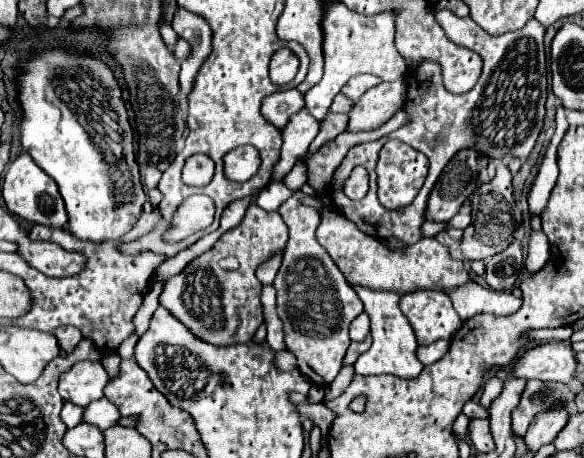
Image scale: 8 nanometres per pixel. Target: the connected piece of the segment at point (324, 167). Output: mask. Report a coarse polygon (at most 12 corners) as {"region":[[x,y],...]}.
{"region":[[400,109],[378,129],[342,133],[306,155],[308,181],[322,193],[348,149],[376,141],[410,121]]}

